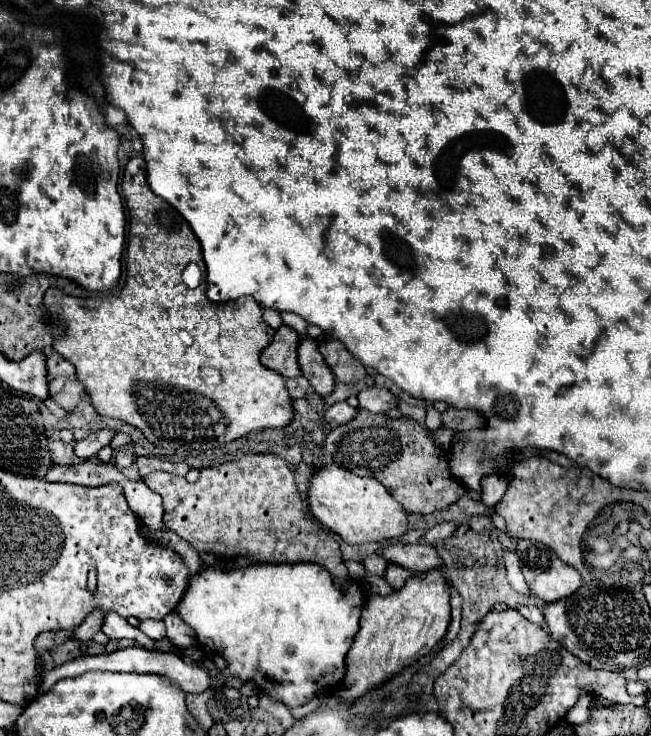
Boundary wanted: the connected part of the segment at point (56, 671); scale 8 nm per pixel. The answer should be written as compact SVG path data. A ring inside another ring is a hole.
M130 646L124 650L116 650L112 654L102 654L102 656L82 656L76 660L70 660L62 666L52 668L50 672L44 674L44 682L42 688L44 692L50 690L60 678L68 678L68 676L80 676L88 670L108 670L108 672L138 672L138 674L160 674L170 678L176 686L180 686L186 694L200 694L204 690L210 688L210 678L206 674L206 670L198 664L186 664L178 654L174 652L158 652L158 650L148 650L144 646Z

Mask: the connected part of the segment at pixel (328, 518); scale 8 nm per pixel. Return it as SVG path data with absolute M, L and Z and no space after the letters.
M336 464L318 470L310 480L308 504L312 514L348 544L400 538L408 532L408 516L390 492L374 478L360 478Z

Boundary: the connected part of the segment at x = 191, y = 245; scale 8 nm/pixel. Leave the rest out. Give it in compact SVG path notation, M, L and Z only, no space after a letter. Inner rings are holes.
M136 154L134 158L130 158L130 162L126 164L124 170L124 178L122 178L122 192L126 196L126 206L128 206L128 214L130 214L130 242L128 242L128 252L126 252L126 284L124 288L106 298L106 300L96 300L96 298L78 298L78 296L70 296L60 288L48 288L44 294L44 312L46 312L46 322L56 324L58 328L62 328L64 332L60 334L60 338L54 340L54 350L58 354L62 354L68 362L74 364L76 368L76 376L78 380L84 384L86 392L90 394L90 400L96 408L98 414L102 416L110 416L110 418L120 418L136 428L140 428L144 432L144 436L154 442L160 444L164 448L194 448L194 450L208 450L208 448L216 448L224 442L230 442L238 436L246 436L248 432L256 432L256 430L264 430L264 428L282 428L292 420L292 406L290 406L290 396L288 390L284 386L284 378L278 376L276 372L264 368L258 360L262 348L266 344L270 344L274 330L262 320L262 308L260 304L252 298L252 296L242 296L238 300L230 300L224 304L216 304L210 302L206 298L206 280L200 282L200 286L196 290L188 288L182 280L182 270L186 268L186 264L196 262L202 264L202 250L200 250L200 242L194 236L192 228L188 226L188 222L176 212L176 208L172 208L166 200L162 200L160 196L156 196L148 182L146 182L146 164L142 154Z

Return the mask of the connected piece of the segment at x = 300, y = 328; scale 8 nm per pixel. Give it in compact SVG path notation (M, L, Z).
M281 312L281 317L283 319L283 323L295 329L300 337L309 337L306 330L308 323L302 317L291 312Z

